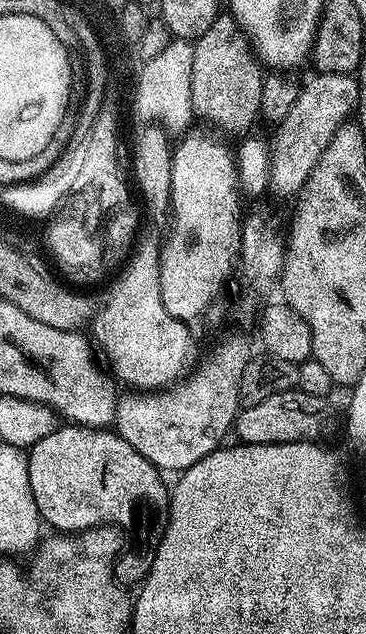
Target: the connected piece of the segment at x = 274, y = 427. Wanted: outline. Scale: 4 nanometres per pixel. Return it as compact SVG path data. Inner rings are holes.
M299 389L277 392L261 404L243 406L235 417L233 434L240 443L253 444L293 444L294 442L315 442L318 434L327 426L329 407L326 398L309 396Z

